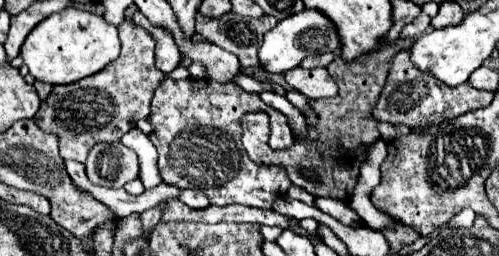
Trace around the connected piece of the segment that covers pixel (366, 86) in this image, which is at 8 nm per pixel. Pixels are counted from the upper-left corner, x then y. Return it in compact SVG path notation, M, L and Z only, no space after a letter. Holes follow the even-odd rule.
M383 44L381 50L363 56L355 62L345 62L341 58L335 58L327 72L337 82L339 94L335 98L321 98L321 100L309 100L311 110L317 114L319 122L315 126L307 124L307 136L293 142L293 146L285 152L275 152L267 144L267 116L263 112L247 114L243 120L243 146L249 154L249 158L257 164L267 166L279 166L285 168L289 180L303 190L307 190L313 196L327 196L335 200L349 200L353 196L357 178L359 178L359 166L367 160L367 150L373 146L381 134L377 130L377 120L373 118L373 108L381 96L381 90L385 86L389 66L393 56L401 48L395 44ZM309 166L321 176L321 184L313 184L297 174L297 168Z

